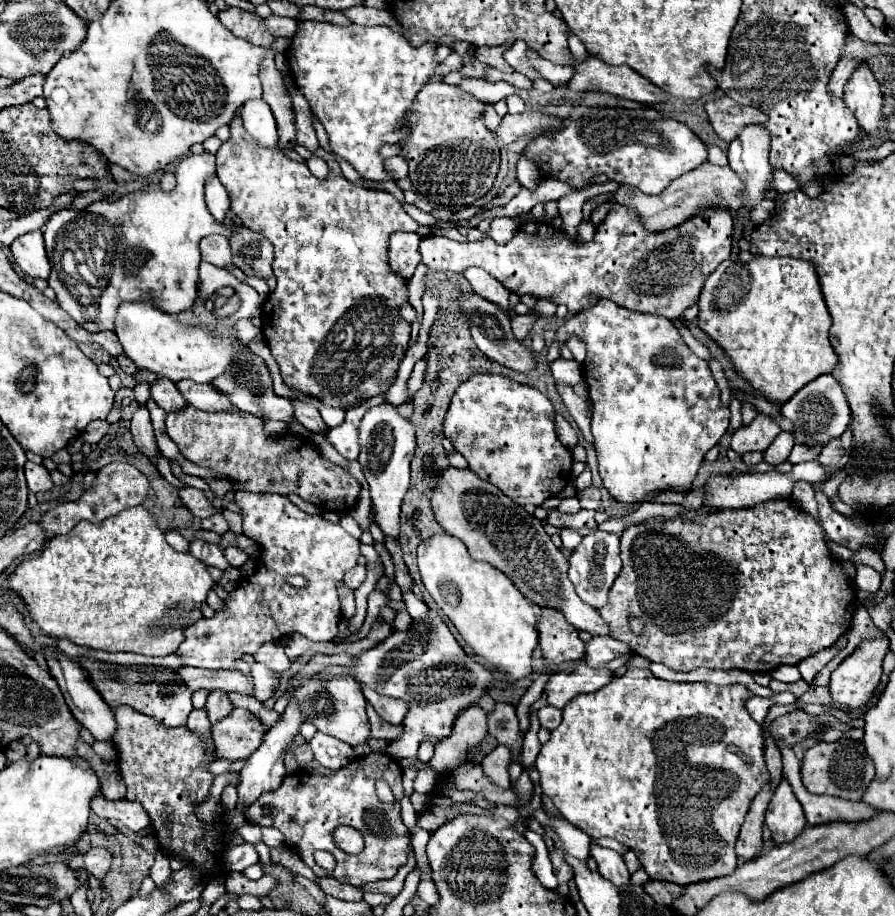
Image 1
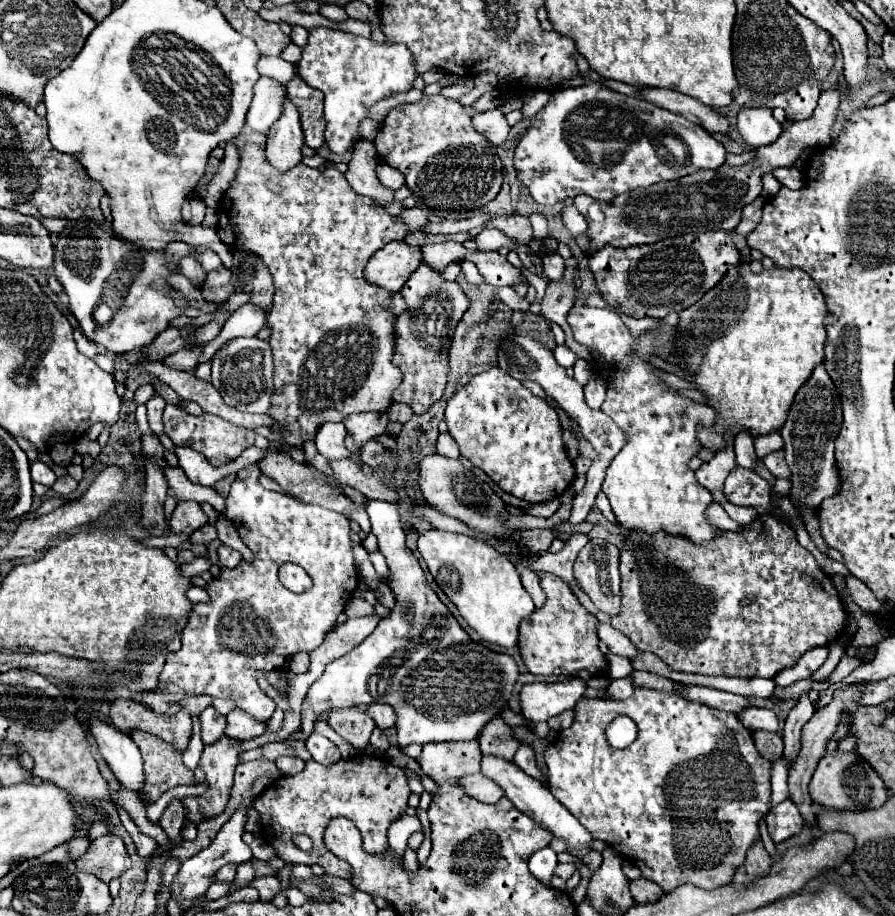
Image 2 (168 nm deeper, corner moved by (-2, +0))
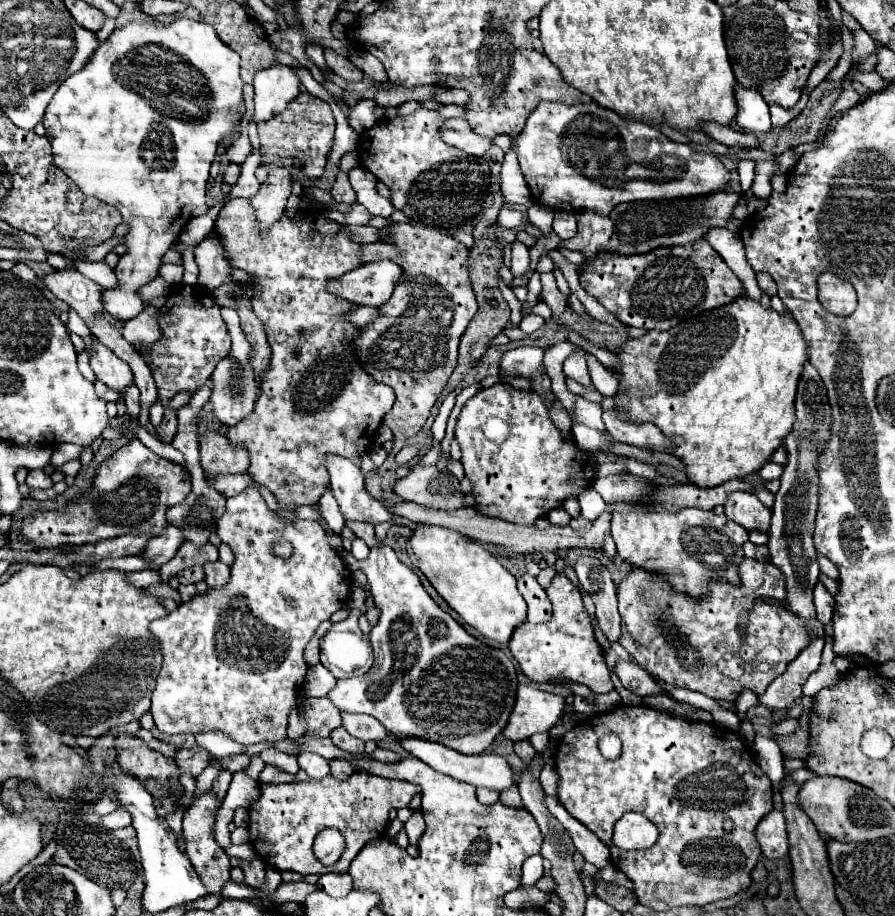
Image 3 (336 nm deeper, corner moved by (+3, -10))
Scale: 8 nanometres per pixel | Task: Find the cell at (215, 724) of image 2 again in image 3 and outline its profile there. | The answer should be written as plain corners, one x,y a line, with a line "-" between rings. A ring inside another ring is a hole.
194,746
192,750
180,750
174,756
174,762
176,766
180,766
182,774
190,774
196,778
208,766
208,752
200,746

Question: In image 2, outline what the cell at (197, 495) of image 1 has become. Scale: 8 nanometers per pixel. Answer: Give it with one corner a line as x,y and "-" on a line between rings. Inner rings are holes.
183,500
177,504
177,508
173,510
173,516
171,516
171,530
175,534
181,534
181,532
187,532
187,534
193,534
197,528
205,526
207,524
207,514
201,510
201,506
197,502
191,502
191,500

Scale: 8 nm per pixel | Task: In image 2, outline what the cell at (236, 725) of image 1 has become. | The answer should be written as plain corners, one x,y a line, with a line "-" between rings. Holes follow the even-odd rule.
223,736
217,740
217,744
205,746
199,762
205,770
205,780
209,782
209,790
201,796
201,808
205,816
217,816
225,810
241,752
239,740
231,736

